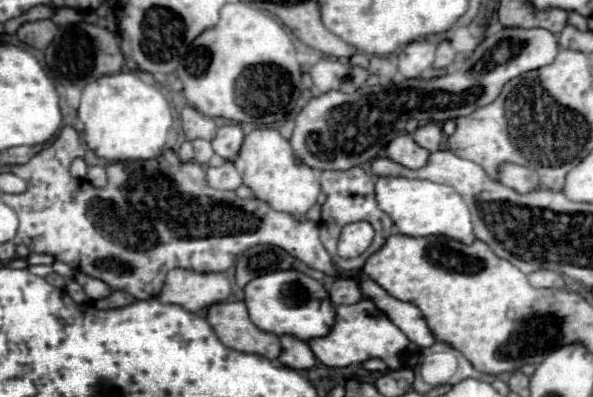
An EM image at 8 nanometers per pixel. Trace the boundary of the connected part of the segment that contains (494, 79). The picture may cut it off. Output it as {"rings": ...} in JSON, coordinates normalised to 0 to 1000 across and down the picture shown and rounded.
{"rings":[[[852,71],[835,91],[821,91],[781,156],[777,176],[730,196],[727,207],[690,202],[683,217],[639,212],[616,217],[609,232],[595,237],[551,232],[524,247],[501,292],[491,338],[497,408],[531,428],[589,428],[595,418],[616,418],[646,388],[649,368],[666,343],[666,322],[680,322],[690,287],[703,282],[713,287],[713,302],[730,307],[788,292],[828,262],[862,196],[929,161],[939,131],[943,101],[919,71]]]}

